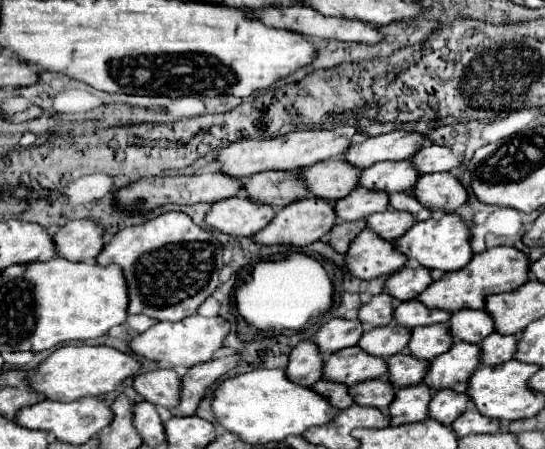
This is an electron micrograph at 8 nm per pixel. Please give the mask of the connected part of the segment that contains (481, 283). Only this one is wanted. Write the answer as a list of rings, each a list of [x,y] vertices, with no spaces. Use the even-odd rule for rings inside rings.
[[[493,247],[485,253],[475,253],[475,257],[459,271],[445,273],[443,279],[437,279],[433,285],[429,285],[427,291],[423,291],[417,299],[423,301],[427,307],[447,309],[449,313],[457,313],[463,309],[485,309],[485,299],[493,293],[503,291],[515,291],[523,283],[529,281],[529,257],[527,253],[515,249],[515,247]]]

